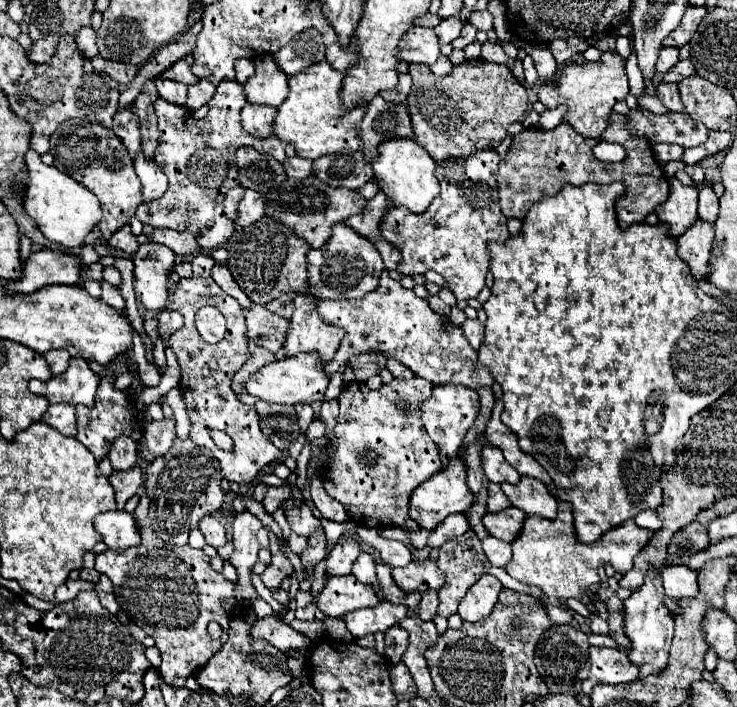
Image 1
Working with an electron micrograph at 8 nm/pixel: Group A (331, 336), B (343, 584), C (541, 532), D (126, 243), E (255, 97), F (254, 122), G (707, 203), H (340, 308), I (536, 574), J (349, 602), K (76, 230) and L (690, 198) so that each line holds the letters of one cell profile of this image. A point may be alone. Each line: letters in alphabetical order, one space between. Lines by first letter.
A
B J
C I
D
E
F
G
H
K
L

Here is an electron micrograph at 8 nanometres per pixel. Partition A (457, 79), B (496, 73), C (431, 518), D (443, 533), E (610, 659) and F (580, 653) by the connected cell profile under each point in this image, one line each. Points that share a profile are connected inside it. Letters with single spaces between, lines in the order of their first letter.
A B
C
D
E
F

